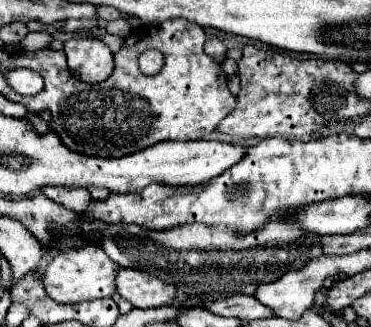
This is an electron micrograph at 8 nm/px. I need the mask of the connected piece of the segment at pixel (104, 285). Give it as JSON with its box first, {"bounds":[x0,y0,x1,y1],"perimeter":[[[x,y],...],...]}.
{"bounds":[42,245,118,305],"perimeter":[[[84,245],[80,249],[70,249],[70,251],[60,251],[46,267],[42,275],[44,289],[50,299],[66,305],[66,303],[82,303],[82,301],[92,301],[92,299],[102,299],[102,297],[112,297],[116,287],[116,273],[118,265],[112,265],[112,259],[96,245]]]}

